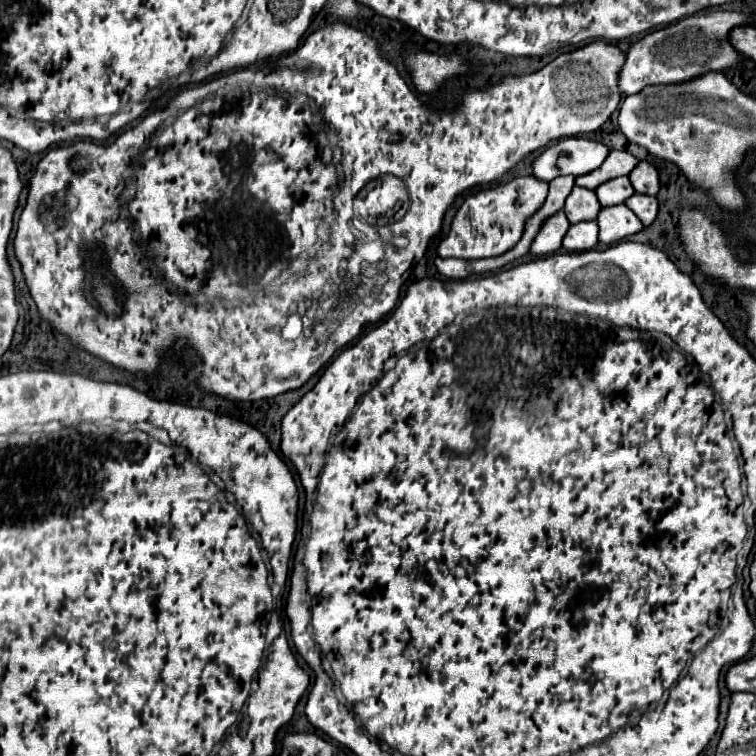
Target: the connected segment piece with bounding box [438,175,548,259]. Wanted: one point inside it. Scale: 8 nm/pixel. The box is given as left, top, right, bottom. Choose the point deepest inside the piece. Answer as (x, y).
(488, 223)

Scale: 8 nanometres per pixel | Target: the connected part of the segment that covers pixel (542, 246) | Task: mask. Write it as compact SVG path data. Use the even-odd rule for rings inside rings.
M558 211L552 217L548 217L542 223L538 235L534 237L534 241L530 245L530 253L534 253L534 255L550 255L556 249L560 249L562 247L562 237L566 235L568 227L570 227L570 223L568 223L564 211Z

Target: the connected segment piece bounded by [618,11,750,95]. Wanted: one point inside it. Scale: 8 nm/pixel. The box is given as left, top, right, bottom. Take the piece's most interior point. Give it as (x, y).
(659, 57)

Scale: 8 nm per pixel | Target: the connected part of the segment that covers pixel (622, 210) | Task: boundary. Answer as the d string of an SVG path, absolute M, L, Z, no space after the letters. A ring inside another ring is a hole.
M612 205L612 207L604 207L596 219L598 227L600 227L600 243L602 245L612 245L618 243L624 237L630 237L638 231L642 231L642 221L624 205Z

